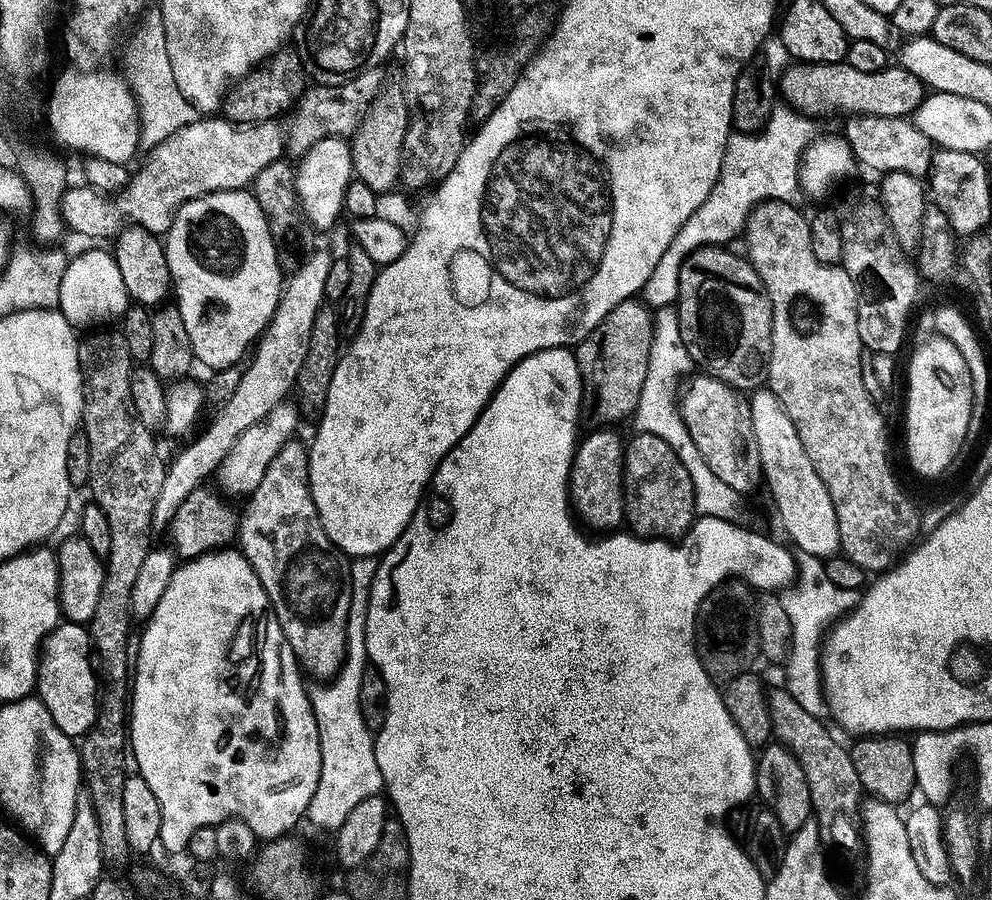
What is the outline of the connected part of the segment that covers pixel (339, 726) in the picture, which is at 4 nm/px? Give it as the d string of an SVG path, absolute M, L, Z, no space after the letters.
M354 614L348 619L348 656L340 673L327 686L311 689L312 709L318 722L322 774L320 785L308 807L307 823L324 832L339 833L350 814L360 812L367 800L385 791L384 775L378 770L374 734L362 718L362 678L370 667L366 646L367 615Z

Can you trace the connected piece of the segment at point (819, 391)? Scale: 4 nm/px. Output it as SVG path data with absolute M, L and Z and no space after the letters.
M769 200L766 204L761 204L759 208L753 212L748 219L748 227L746 229L746 239L748 242L747 259L752 261L754 270L758 270L758 274L762 278L762 282L766 286L766 290L770 294L770 302L773 304L773 354L769 360L768 369L766 371L766 384L771 392L780 399L780 402L786 414L790 416L790 422L794 422L797 427L798 438L802 440L802 446L805 447L806 454L810 456L810 460L814 464L814 470L821 475L822 482L828 487L830 498L833 499L834 510L837 511L838 530L841 531L841 549L843 555L848 555L848 560L852 564L857 564L864 572L876 572L875 574L883 574L896 567L900 563L902 557L917 543L916 536L921 535L920 516L921 509L916 509L912 505L910 497L904 493L904 488L900 485L900 480L896 477L896 472L892 469L892 456L888 453L888 424L884 421L884 416L880 413L881 405L873 400L872 396L864 389L864 379L862 378L862 370L866 363L866 349L862 342L862 334L858 330L858 322L860 321L860 306L862 303L862 292L856 283L856 279L849 274L842 266L823 265L814 254L814 243L811 238L811 223L809 217L804 217L802 213L796 209L797 205L792 202L783 200Z

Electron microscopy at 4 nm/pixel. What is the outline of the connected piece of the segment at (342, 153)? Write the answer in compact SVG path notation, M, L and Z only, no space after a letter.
M347 139L323 140L305 154L298 164L296 189L309 224L317 233L328 232L344 216L344 199L354 179L352 144Z

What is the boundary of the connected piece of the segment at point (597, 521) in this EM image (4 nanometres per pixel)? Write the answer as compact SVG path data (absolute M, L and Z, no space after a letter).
M604 426L579 441L568 483L571 507L585 529L597 528L600 534L616 530L626 520L626 477L624 475L625 437Z

